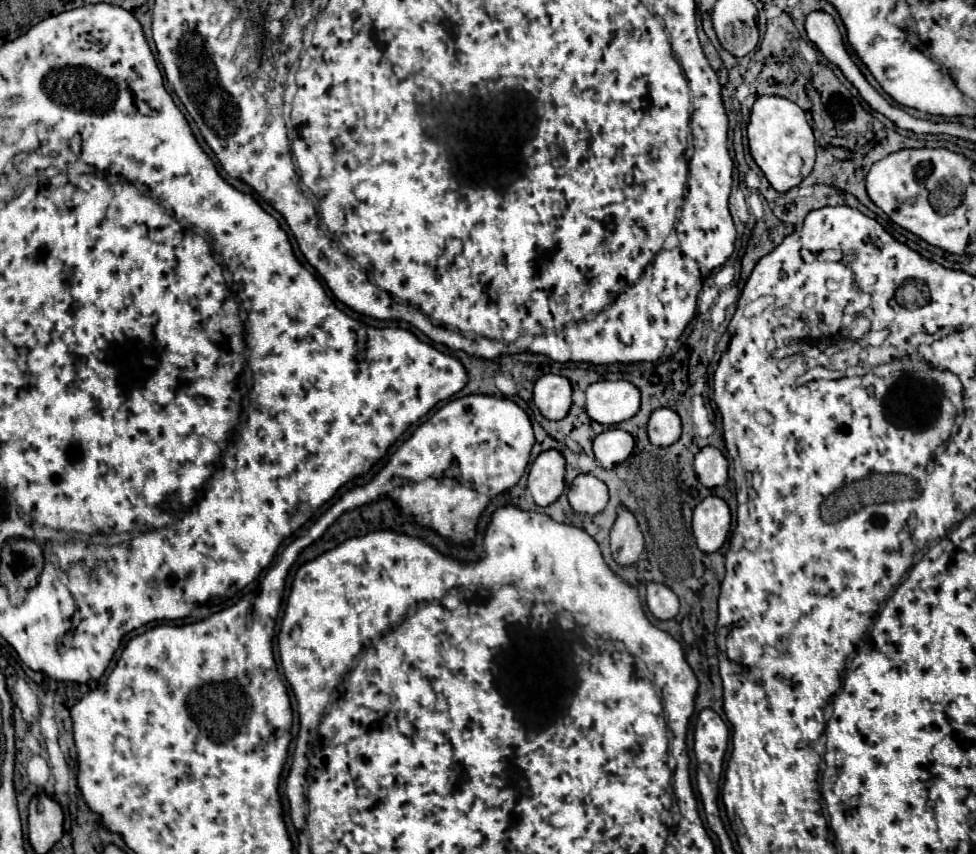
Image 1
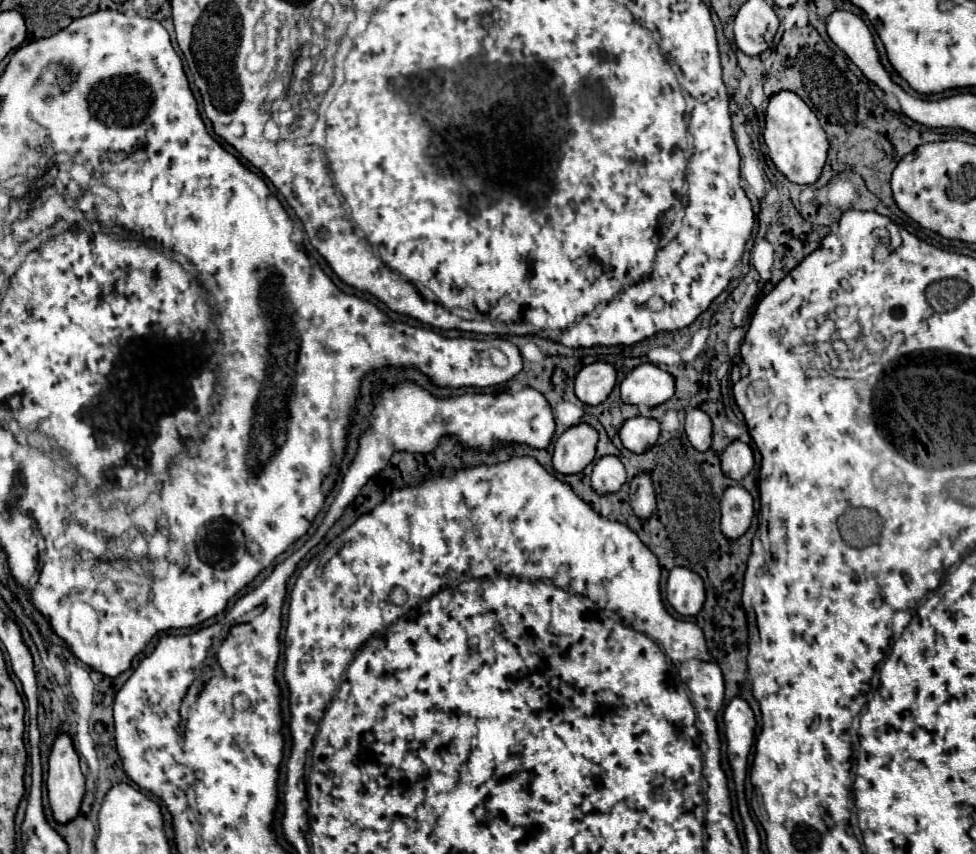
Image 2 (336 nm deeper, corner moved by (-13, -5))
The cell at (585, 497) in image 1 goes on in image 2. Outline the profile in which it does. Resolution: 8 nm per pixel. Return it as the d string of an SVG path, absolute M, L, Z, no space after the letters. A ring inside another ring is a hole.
M603 456L593 468L591 482L593 488L601 494L617 492L625 484L625 466L617 456Z

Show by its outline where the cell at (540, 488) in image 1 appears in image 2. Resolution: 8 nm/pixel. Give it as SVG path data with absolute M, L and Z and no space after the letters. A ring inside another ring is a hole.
M575 424L563 432L555 442L553 468L561 474L581 472L593 458L599 434L589 424Z

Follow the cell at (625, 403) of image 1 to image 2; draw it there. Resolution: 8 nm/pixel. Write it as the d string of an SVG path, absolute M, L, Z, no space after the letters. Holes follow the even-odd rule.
M655 364L637 366L621 382L621 398L629 404L659 406L675 394L675 378Z

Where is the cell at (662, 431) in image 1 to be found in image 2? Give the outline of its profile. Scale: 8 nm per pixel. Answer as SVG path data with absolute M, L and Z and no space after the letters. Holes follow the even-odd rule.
M687 410L687 420L685 420L685 432L689 442L699 450L705 452L711 446L711 418L699 410Z

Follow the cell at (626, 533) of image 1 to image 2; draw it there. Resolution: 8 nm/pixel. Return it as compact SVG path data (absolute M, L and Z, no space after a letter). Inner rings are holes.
M647 472L637 474L629 482L629 498L631 498L633 512L639 518L649 518L655 512L655 488L653 488L653 480Z

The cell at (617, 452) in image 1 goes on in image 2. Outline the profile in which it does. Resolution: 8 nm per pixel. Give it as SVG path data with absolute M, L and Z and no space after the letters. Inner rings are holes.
M635 416L629 418L621 430L621 440L623 446L635 454L647 452L659 438L659 422L655 418L647 418L647 416Z

